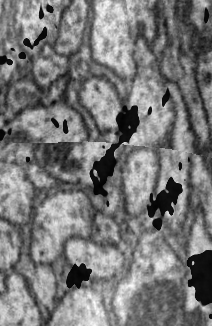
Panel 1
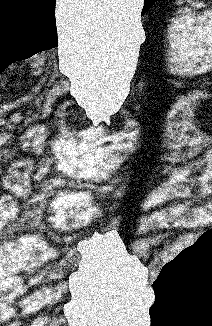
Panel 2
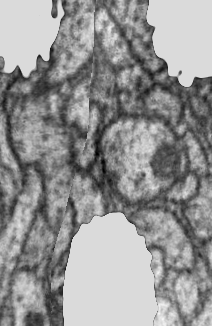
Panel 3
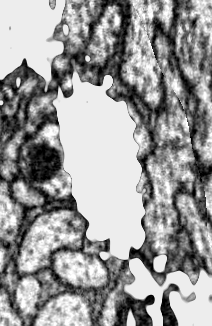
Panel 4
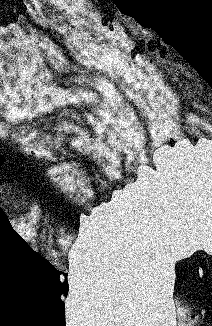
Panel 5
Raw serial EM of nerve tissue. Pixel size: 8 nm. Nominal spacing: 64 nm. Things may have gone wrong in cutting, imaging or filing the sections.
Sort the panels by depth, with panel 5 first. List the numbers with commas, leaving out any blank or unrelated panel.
5, 3, 4, 1, 2

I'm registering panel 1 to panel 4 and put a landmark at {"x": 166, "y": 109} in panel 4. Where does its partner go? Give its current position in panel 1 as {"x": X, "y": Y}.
{"x": 140, "y": 87}

